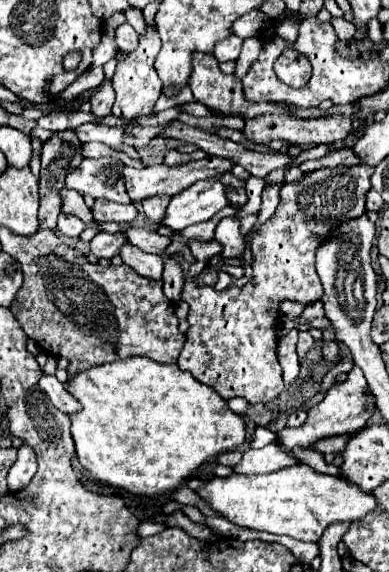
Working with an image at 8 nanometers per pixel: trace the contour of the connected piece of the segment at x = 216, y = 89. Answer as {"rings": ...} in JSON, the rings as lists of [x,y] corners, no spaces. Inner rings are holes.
{"rings":[[[194,53],[192,55],[192,73],[188,79],[188,87],[194,93],[194,99],[204,103],[206,107],[224,113],[224,115],[238,115],[238,117],[256,117],[262,113],[284,113],[278,111],[278,103],[248,103],[242,95],[242,83],[234,75],[224,75],[218,67],[218,61],[210,53]]]}

